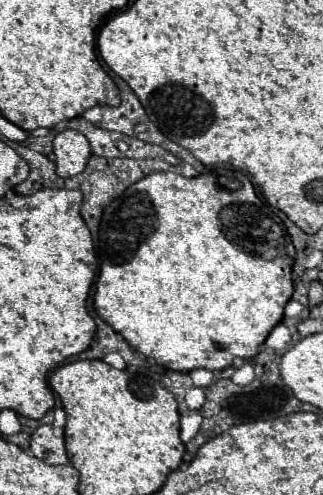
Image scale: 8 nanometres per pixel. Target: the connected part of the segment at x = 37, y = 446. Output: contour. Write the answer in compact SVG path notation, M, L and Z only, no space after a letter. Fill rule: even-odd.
M43 424L33 430L27 450L47 464L67 464L69 462L65 444L63 444L63 428L55 428L51 424Z

